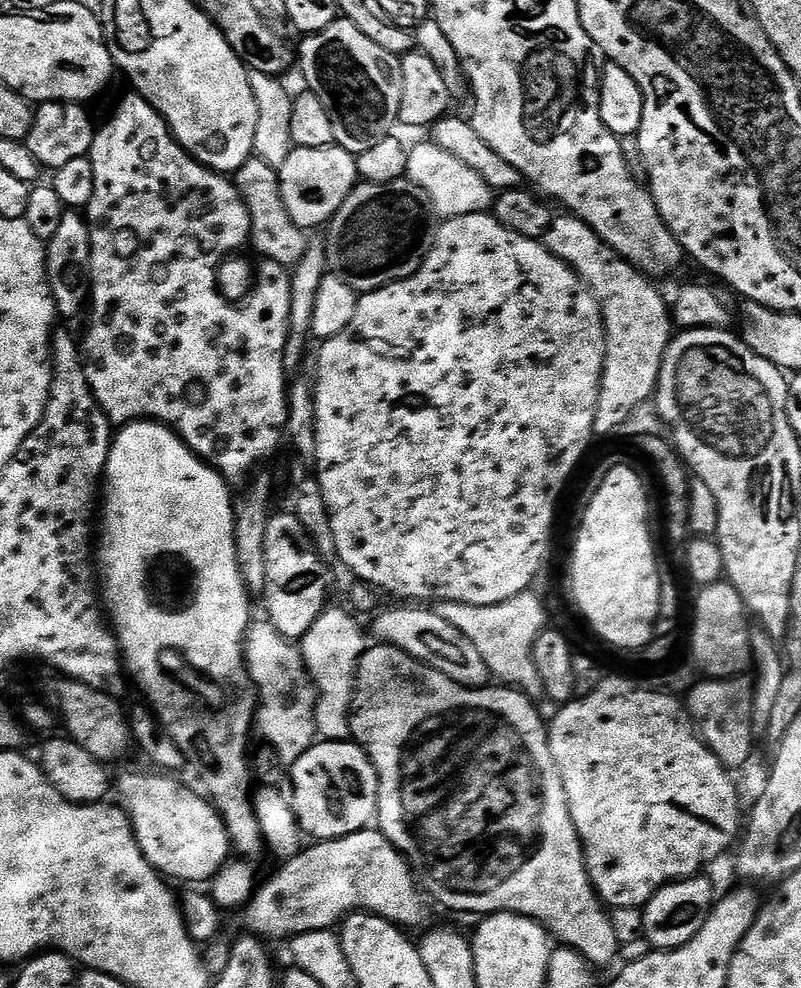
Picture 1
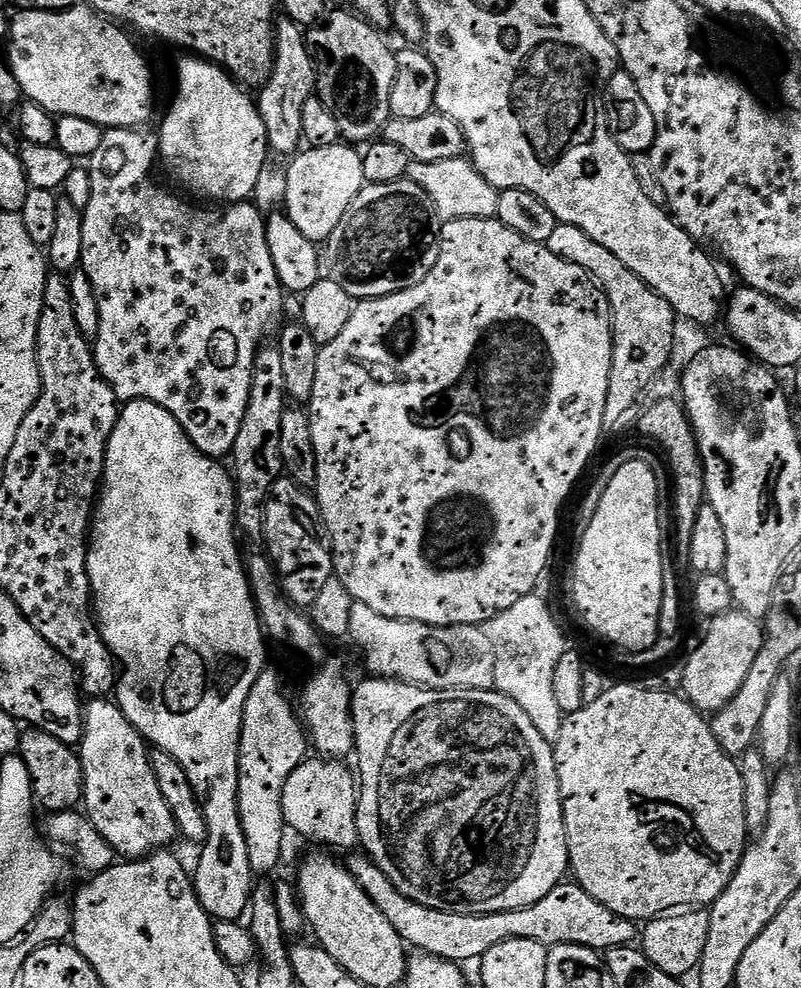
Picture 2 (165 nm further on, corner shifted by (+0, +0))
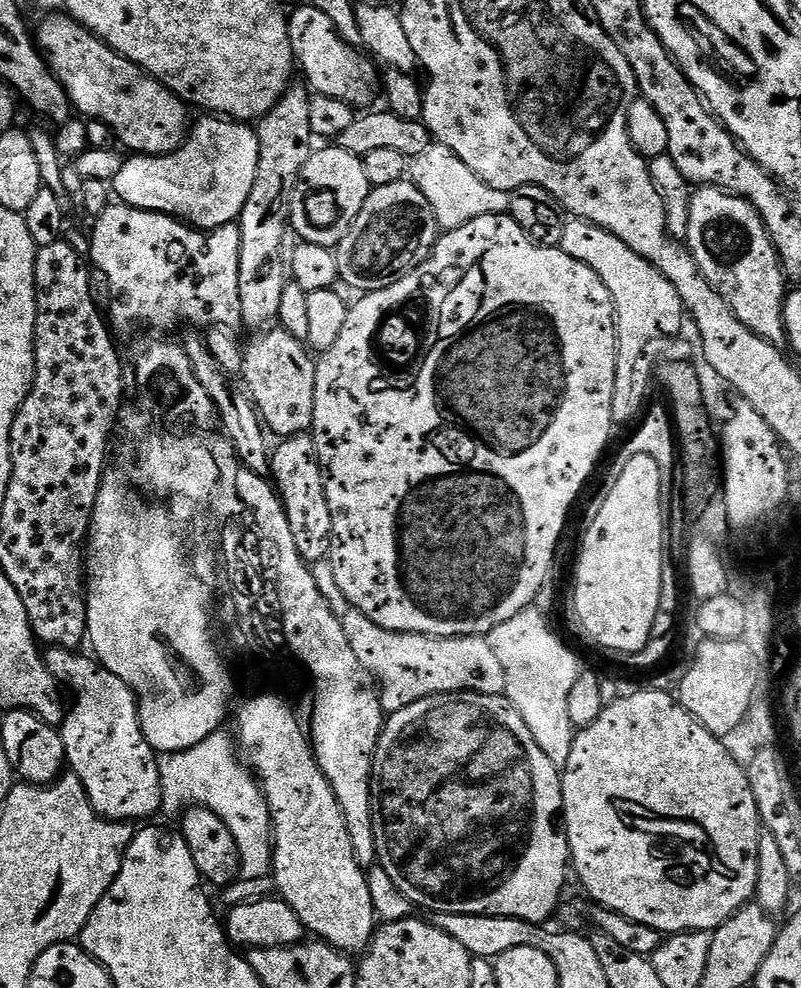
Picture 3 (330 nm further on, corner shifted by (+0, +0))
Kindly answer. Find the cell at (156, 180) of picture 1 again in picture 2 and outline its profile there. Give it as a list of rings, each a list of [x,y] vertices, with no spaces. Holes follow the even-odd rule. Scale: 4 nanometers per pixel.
[[[110,128],[107,129],[102,138],[102,146],[98,146],[98,150],[94,150],[94,154],[89,156],[86,161],[86,167],[90,174],[90,206],[83,208],[84,225],[82,226],[82,272],[88,275],[88,280],[92,283],[92,288],[96,291],[96,296],[100,299],[100,325],[96,328],[96,340],[94,336],[94,351],[96,354],[96,365],[102,374],[102,378],[111,386],[116,395],[117,401],[127,402],[130,400],[149,400],[158,406],[162,406],[162,410],[166,410],[170,414],[174,414],[174,418],[182,426],[182,430],[190,438],[190,442],[202,454],[213,458],[224,458],[231,453],[232,447],[238,439],[238,432],[242,427],[242,420],[246,413],[246,406],[250,399],[250,382],[252,381],[252,371],[254,370],[254,362],[257,354],[260,353],[264,340],[268,336],[268,331],[272,327],[275,329],[281,323],[283,317],[283,300],[285,298],[285,290],[276,273],[274,266],[274,258],[270,254],[270,246],[268,245],[268,225],[266,223],[265,213],[252,202],[228,202],[223,206],[208,206],[212,208],[195,208],[192,204],[187,204],[184,200],[179,200],[172,192],[167,192],[162,185],[156,184],[156,180],[152,177],[152,167],[158,164],[158,136],[155,131],[148,132],[144,128]]]

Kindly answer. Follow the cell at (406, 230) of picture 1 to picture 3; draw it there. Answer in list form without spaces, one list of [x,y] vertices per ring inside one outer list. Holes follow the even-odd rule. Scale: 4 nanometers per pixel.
[[[403,179],[390,186],[372,188],[362,210],[358,210],[358,218],[354,218],[354,222],[334,249],[338,277],[343,283],[349,284],[356,294],[382,290],[393,284],[395,280],[401,280],[408,272],[414,271],[431,254],[437,239],[438,229],[434,214],[426,198],[411,182]]]

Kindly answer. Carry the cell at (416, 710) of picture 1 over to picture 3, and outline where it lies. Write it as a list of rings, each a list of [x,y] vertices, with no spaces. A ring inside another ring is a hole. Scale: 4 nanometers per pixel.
[[[438,692],[435,696],[421,696],[413,699],[410,706],[391,713],[385,719],[384,731],[380,734],[376,755],[372,758],[372,821],[374,822],[376,859],[386,870],[386,874],[390,874],[394,886],[398,886],[398,890],[402,890],[402,894],[406,894],[406,898],[410,898],[412,905],[420,907],[421,904],[422,907],[429,908],[429,913],[449,912],[450,914],[478,914],[479,916],[509,916],[510,918],[525,920],[531,924],[543,925],[546,922],[544,920],[550,919],[555,912],[557,915],[562,904],[560,895],[564,892],[564,879],[570,876],[568,834],[562,830],[561,821],[558,819],[564,807],[564,795],[560,785],[561,779],[561,769],[556,768],[554,762],[550,762],[550,758],[546,758],[546,754],[542,754],[542,750],[538,750],[538,742],[534,742],[534,734],[530,734],[530,726],[526,726],[522,714],[518,714],[518,710],[509,702],[507,696],[483,696],[477,692]]]

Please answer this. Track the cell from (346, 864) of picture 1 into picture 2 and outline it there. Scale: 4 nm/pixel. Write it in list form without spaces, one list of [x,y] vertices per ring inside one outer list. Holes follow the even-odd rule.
[[[359,854],[352,861],[347,861],[346,867],[352,877],[364,887],[364,893],[373,900],[386,914],[390,926],[398,930],[405,945],[409,949],[426,956],[437,956],[443,960],[465,962],[464,960],[479,961],[490,950],[490,946],[498,946],[498,942],[507,940],[533,940],[545,946],[555,944],[573,944],[593,948],[603,954],[609,948],[622,948],[637,939],[637,921],[627,920],[614,910],[606,910],[602,902],[598,902],[588,891],[575,882],[561,882],[546,894],[534,906],[526,906],[518,910],[505,912],[443,912],[430,906],[422,906],[406,894],[402,894],[386,878],[386,874],[374,864],[368,856]]]

